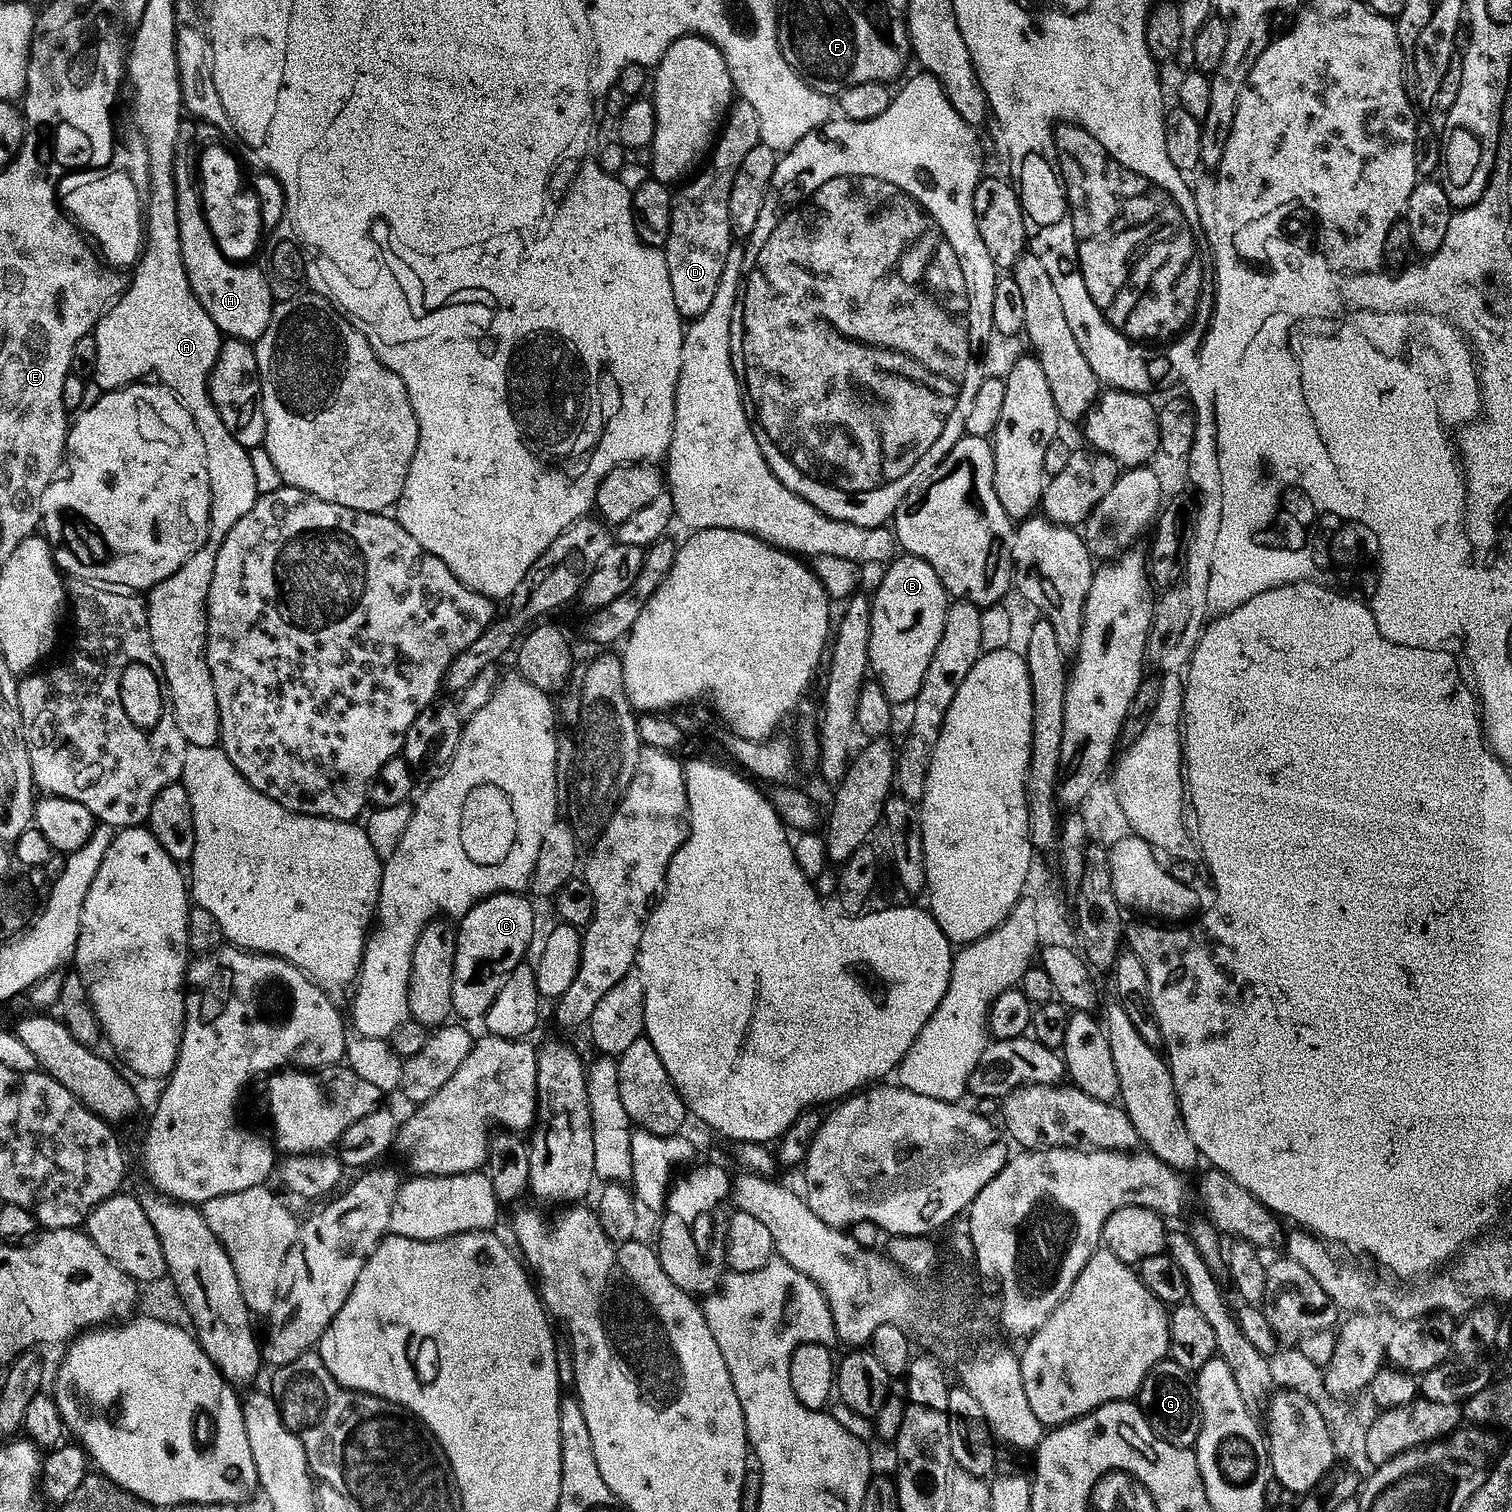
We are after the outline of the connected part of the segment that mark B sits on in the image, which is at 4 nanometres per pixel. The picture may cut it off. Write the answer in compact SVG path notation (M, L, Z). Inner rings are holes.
M907 554L887 565L888 573L871 597L872 633L868 663L875 683L886 690L893 706L911 705L922 690L923 679L930 669L942 634L946 628L950 597L942 586L934 566Z

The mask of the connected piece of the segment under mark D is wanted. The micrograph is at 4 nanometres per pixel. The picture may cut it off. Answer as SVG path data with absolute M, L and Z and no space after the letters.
M737 99L707 161L708 169L706 164L703 171L688 182L693 184L685 183L685 188L675 197L666 255L670 286L674 286L674 302L685 321L691 322L706 314L706 310L710 310L710 302L714 302L714 294L718 294L718 282L722 282L722 270L726 270L726 258L730 258L734 243L730 222L730 194L734 190L734 178L750 150L760 143L758 110L754 110L750 102Z

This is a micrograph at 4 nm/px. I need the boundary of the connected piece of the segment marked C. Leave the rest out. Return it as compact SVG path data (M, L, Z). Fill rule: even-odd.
M503 892L501 896L491 896L480 904L475 904L459 921L456 932L456 969L454 970L454 1006L453 1013L464 1020L476 1020L488 1015L494 998L502 994L502 986L510 978L514 969L529 959L531 939L534 938L533 901L524 894Z

